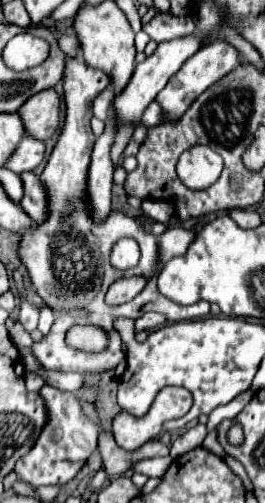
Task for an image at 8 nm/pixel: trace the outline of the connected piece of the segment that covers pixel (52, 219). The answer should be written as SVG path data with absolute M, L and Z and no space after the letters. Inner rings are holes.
M69 59L65 65L65 75L63 75L63 89L65 89L65 103L67 103L67 117L65 125L61 131L61 137L45 165L45 171L41 173L43 187L47 189L47 197L51 201L51 209L47 209L47 221L43 225L35 225L27 237L21 237L19 243L19 261L25 267L25 273L35 289L35 293L53 309L55 323L49 333L31 347L32 353L46 369L51 371L77 371L77 373L107 373L117 369L117 365L125 359L125 353L121 351L121 335L115 331L113 323L119 317L127 319L137 319L145 313L145 309L151 303L151 311L161 313L167 317L167 321L187 321L187 319L201 319L209 315L209 303L199 301L197 305L191 307L179 307L171 303L169 299L161 297L157 287L155 287L155 257L157 257L157 237L147 233L141 223L121 211L111 211L107 215L107 221L103 225L95 225L91 217L87 217L87 201L81 197L87 195L87 169L91 163L91 149L95 143L95 137L91 133L89 121L91 121L91 103L95 95L99 95L105 87L109 85L109 77L105 73L99 73L91 69L85 63L79 63L77 59ZM131 237L137 241L141 249L141 259L137 267L117 271L109 263L109 253L111 253L111 243ZM129 275L151 275L151 281L147 283L145 291L139 293L133 301L119 305L119 307L109 307L105 303L105 293L109 285L119 279L119 277L129 277ZM71 311L85 311L87 315L81 315L85 323L99 323L103 329L111 333L109 337L109 347L103 353L97 355L87 355L81 351L73 351L71 347L65 345L65 333L71 325L77 323L77 317L71 315Z

